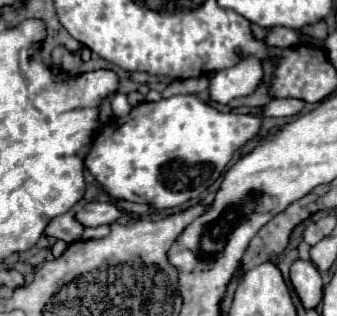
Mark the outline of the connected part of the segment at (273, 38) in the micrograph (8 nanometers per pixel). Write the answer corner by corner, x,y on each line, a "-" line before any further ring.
276,26
268,32
264,44
272,48
294,48
298,44
298,32
284,26

